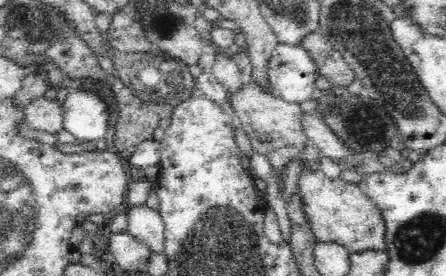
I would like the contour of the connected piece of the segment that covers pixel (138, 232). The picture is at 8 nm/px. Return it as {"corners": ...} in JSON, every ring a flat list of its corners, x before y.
{"corners":[[125,204,124,212,128,217,127,233,151,252,164,254,165,224,160,213,146,204,140,207,129,207,129,204]]}

